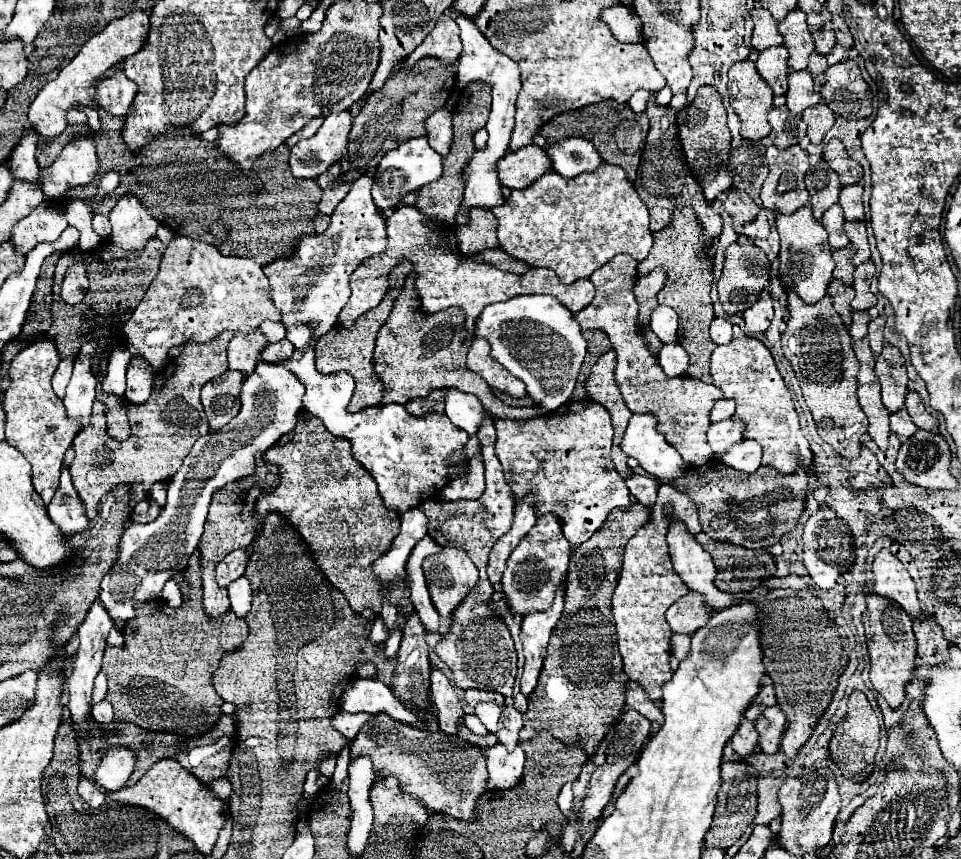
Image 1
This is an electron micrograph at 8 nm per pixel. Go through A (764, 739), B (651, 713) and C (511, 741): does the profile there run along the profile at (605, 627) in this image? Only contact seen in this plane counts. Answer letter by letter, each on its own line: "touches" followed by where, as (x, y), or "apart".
A: apart
B: touches (624, 693)
C: touches (521, 728)

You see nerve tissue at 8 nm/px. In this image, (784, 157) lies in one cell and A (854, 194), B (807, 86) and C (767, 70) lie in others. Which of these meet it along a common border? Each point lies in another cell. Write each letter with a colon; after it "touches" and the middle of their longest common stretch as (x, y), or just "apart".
A: apart
B: apart
C: apart

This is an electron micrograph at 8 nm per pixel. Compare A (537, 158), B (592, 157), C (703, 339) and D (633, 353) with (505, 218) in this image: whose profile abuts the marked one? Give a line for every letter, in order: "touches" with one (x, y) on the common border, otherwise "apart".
A: touches (531, 182)
B: touches (578, 175)
C: touches (650, 248)
D: touches (613, 258)

